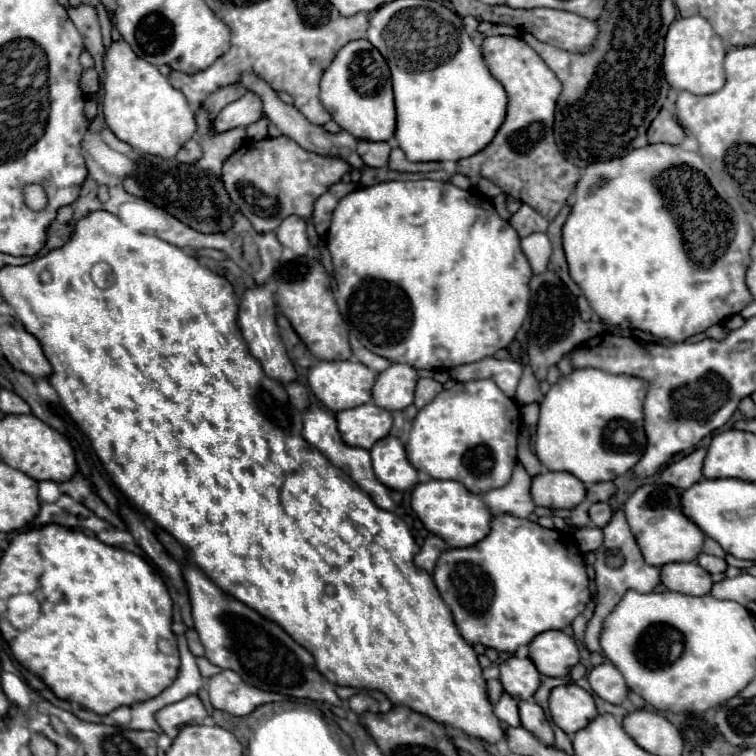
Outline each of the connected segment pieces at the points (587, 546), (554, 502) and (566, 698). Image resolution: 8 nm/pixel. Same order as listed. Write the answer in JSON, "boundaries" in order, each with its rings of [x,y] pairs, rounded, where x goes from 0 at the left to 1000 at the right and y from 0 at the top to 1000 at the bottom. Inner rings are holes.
{"boundaries":[[[[783,696],[783,698],[765,698],[759,704],[759,709],[762,709],[762,717],[765,717],[765,722],[767,722],[767,728],[772,733],[780,730],[780,728],[791,728],[796,722],[796,717],[799,717],[799,706],[788,696]]],[[[720,624],[704,632],[704,661],[722,672],[762,672],[772,664],[775,643],[751,624]]],[[[749,905],[730,913],[728,944],[733,958],[751,974],[762,971],[762,966],[770,966],[783,950],[791,947],[783,918],[762,905]]]]}

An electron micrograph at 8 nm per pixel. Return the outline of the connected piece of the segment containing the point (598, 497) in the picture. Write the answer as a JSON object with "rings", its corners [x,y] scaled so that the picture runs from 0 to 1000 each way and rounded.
{"rings":[[[791,638],[778,643],[778,661],[780,664],[804,664],[815,653],[815,643],[810,638]]]}

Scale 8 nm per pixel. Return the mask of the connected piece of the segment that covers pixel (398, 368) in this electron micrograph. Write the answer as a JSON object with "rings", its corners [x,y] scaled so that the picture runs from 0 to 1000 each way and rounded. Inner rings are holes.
{"rings":[[[519,481],[500,497],[492,513],[492,529],[497,537],[511,540],[516,545],[534,542],[548,532],[550,505],[553,492],[545,484]]]}

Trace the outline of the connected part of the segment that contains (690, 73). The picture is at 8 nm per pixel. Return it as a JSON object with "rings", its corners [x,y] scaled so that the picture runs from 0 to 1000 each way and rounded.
{"rings":[[[929,21],[897,24],[889,29],[881,45],[876,93],[881,108],[892,119],[907,119],[915,124],[942,124],[958,114],[958,74],[960,63],[955,50]]]}

